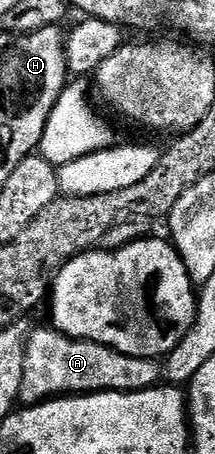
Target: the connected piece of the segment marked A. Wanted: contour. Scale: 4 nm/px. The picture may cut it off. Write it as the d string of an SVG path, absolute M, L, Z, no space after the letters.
M52 325L34 326L29 332L29 340L25 342L23 385L19 399L22 404L32 405L66 395L92 395L94 391L145 391L148 387L158 386L162 379L162 364L157 359L134 359L133 356L102 343L73 339Z

